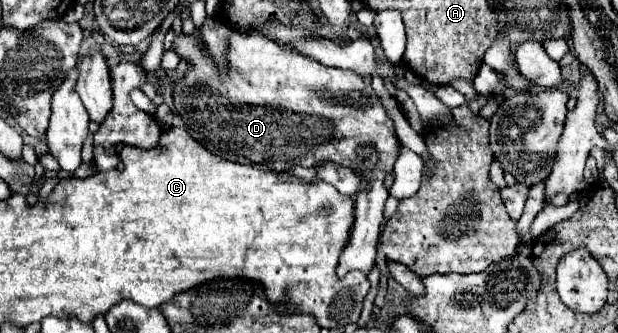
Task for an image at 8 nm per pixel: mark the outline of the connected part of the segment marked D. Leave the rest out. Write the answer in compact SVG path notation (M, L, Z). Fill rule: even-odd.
M232 31L228 35L226 39L228 67L218 67L208 47L200 41L200 37L194 35L178 35L174 39L172 49L188 65L184 77L170 83L174 107L182 117L186 129L198 133L204 143L208 143L214 151L218 151L218 155L234 159L244 157L258 165L264 163L268 165L270 171L276 173L284 173L294 165L312 167L330 161L344 167L354 167L358 175L366 175L366 179L370 179L372 189L362 191L362 195L356 195L354 223L350 229L348 243L336 267L338 277L344 277L348 271L354 269L368 275L376 265L376 245L380 235L380 223L384 219L384 201L388 199L384 177L394 169L400 151L394 125L388 119L380 99L374 95L372 87L352 71L324 67L314 59L306 59L304 55L278 47L274 41L266 39L256 31L250 33Z

